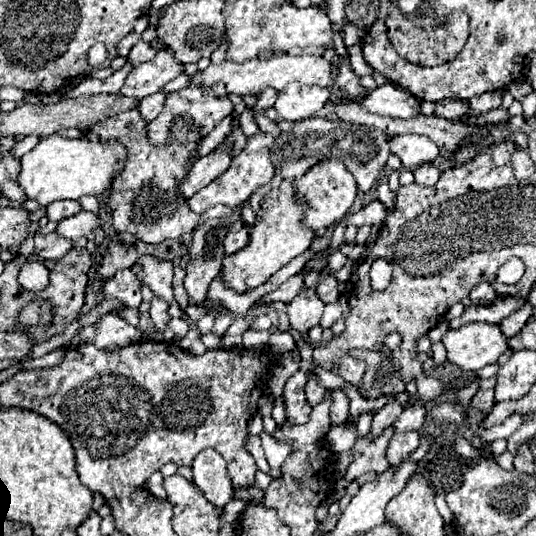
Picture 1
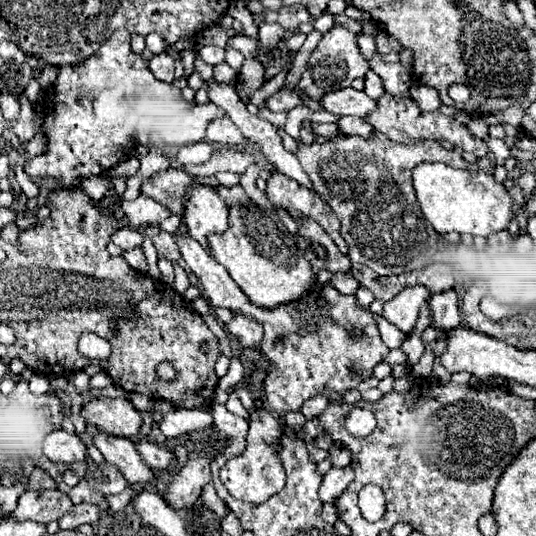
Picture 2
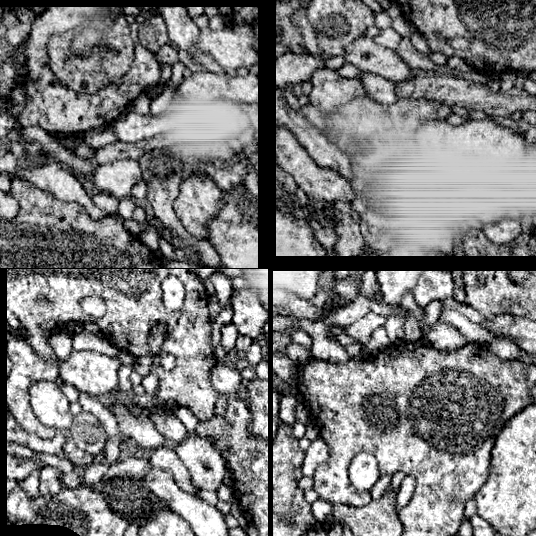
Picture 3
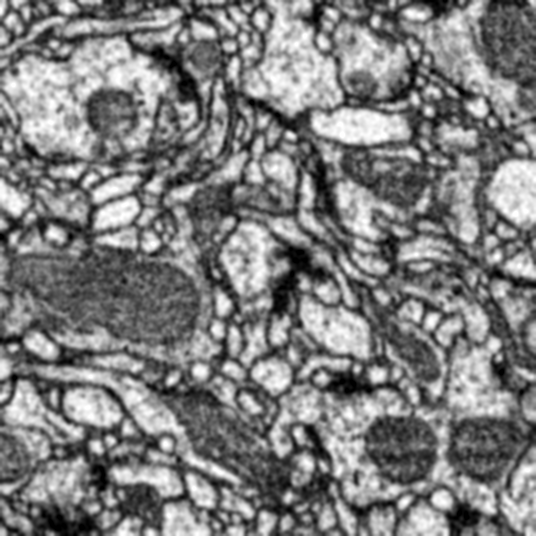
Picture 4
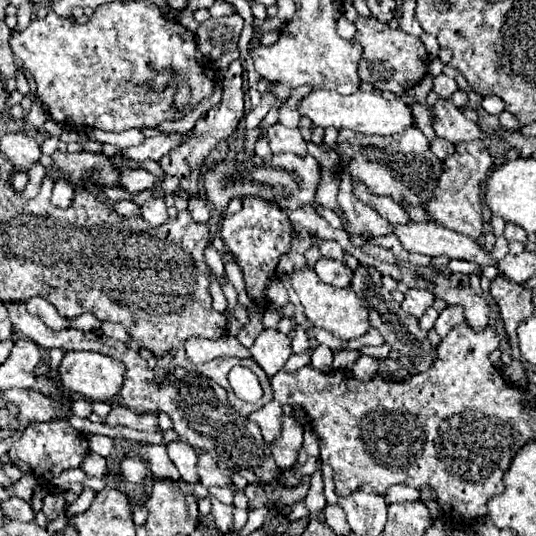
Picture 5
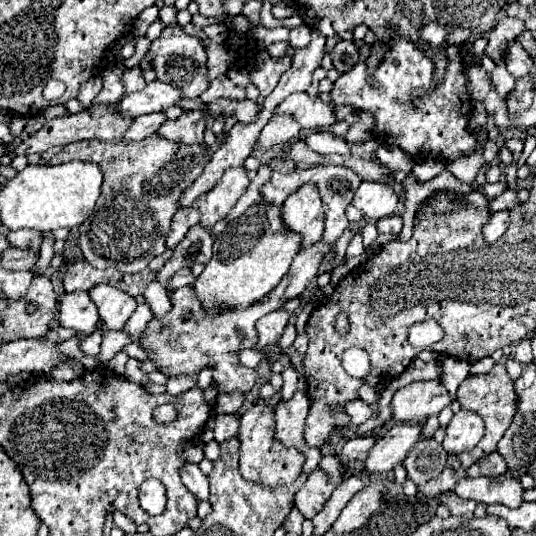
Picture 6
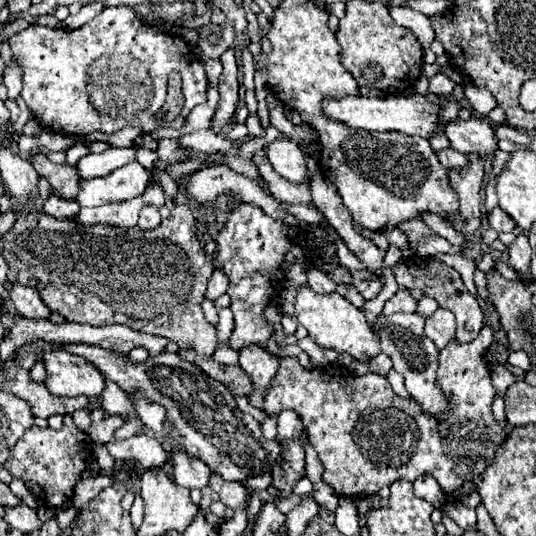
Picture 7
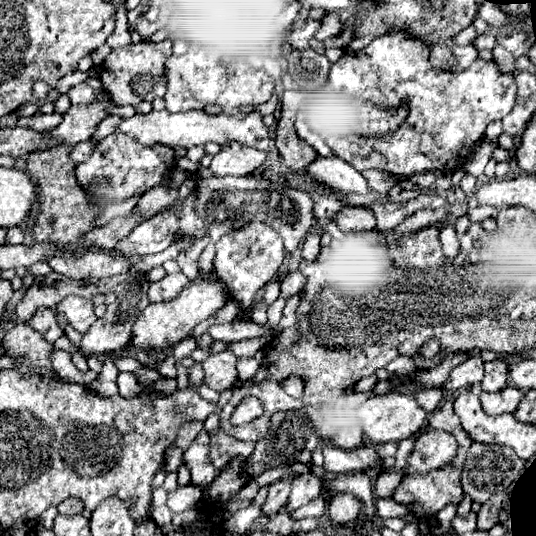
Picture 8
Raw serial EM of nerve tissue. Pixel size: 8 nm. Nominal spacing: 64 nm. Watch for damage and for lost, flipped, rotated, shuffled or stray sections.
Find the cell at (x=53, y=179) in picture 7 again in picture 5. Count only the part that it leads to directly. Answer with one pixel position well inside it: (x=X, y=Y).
(x=76, y=166)

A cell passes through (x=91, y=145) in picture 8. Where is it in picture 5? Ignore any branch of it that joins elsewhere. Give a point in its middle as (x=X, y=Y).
(x=441, y=149)

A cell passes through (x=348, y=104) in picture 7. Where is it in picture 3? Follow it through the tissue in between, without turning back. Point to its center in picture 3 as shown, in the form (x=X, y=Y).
(x=291, y=69)

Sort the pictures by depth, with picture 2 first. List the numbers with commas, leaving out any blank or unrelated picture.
2, 6, 3, 1, 8, 5, 4, 7

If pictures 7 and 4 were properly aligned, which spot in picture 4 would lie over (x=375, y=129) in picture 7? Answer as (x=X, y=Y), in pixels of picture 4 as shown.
(x=371, y=141)

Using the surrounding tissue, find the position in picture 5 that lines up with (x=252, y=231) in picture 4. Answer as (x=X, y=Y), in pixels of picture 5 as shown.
(x=261, y=211)

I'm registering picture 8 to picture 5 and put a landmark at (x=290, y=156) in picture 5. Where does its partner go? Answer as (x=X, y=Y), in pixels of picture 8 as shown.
(x=222, y=179)

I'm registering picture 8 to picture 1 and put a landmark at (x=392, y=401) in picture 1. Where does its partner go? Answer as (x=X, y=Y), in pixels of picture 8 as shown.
(x=297, y=466)

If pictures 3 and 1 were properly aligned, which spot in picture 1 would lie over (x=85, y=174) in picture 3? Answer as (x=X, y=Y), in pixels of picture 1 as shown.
(x=443, y=143)

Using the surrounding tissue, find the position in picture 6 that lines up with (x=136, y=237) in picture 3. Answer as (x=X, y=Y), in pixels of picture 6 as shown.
(x=361, y=259)

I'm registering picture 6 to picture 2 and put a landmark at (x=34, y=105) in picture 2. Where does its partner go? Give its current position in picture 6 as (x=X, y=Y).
(x=478, y=88)

